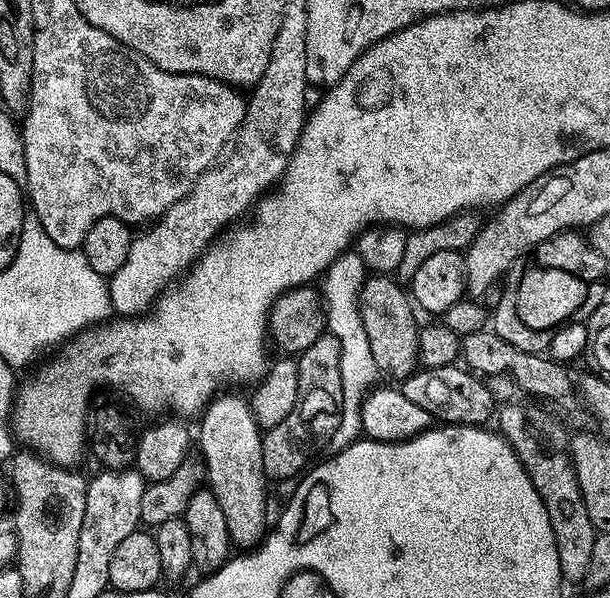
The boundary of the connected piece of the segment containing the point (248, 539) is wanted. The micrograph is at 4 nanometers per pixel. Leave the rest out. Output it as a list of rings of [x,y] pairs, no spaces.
[[[229,394],[220,395],[218,398],[215,398],[210,401],[208,408],[205,410],[204,414],[200,417],[201,420],[201,449],[199,449],[200,455],[203,457],[205,462],[205,474],[207,477],[208,487],[215,494],[215,498],[219,502],[219,507],[223,509],[223,518],[227,518],[227,530],[229,531],[229,539],[234,545],[237,544],[238,549],[241,550],[252,550],[258,545],[261,541],[265,539],[267,535],[267,524],[265,528],[265,484],[267,485],[267,477],[265,471],[263,470],[263,450],[261,449],[261,438],[263,435],[262,429],[257,427],[255,418],[251,414],[249,409],[248,399],[242,398],[240,400],[237,396],[225,396]]]

